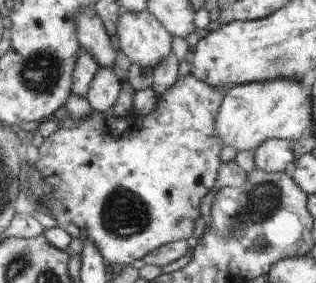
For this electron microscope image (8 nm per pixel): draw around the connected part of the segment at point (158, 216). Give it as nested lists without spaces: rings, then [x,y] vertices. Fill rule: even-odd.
[[[189,74],[178,77],[176,83],[166,93],[157,96],[158,103],[156,103],[156,109],[152,113],[148,113],[148,115],[139,115],[132,110],[124,117],[118,117],[118,115],[114,115],[112,109],[108,109],[104,113],[92,110],[88,117],[82,117],[82,119],[72,119],[69,116],[57,121],[59,123],[58,129],[49,137],[46,137],[42,145],[38,147],[39,158],[35,163],[36,169],[44,177],[43,189],[46,203],[50,203],[47,215],[54,217],[60,224],[60,227],[66,227],[72,223],[78,229],[84,229],[88,233],[88,239],[94,241],[94,245],[98,247],[98,251],[100,251],[104,260],[110,262],[110,265],[124,265],[125,267],[132,265],[132,263],[142,260],[143,257],[146,257],[146,255],[162,245],[179,240],[188,240],[193,237],[196,220],[201,215],[200,205],[202,199],[206,195],[212,195],[214,183],[216,183],[221,165],[220,154],[222,147],[218,137],[214,135],[214,119],[218,115],[218,107],[220,107],[220,103],[222,103],[222,99],[224,99],[227,91],[224,87],[213,87],[202,83],[194,75]]]

